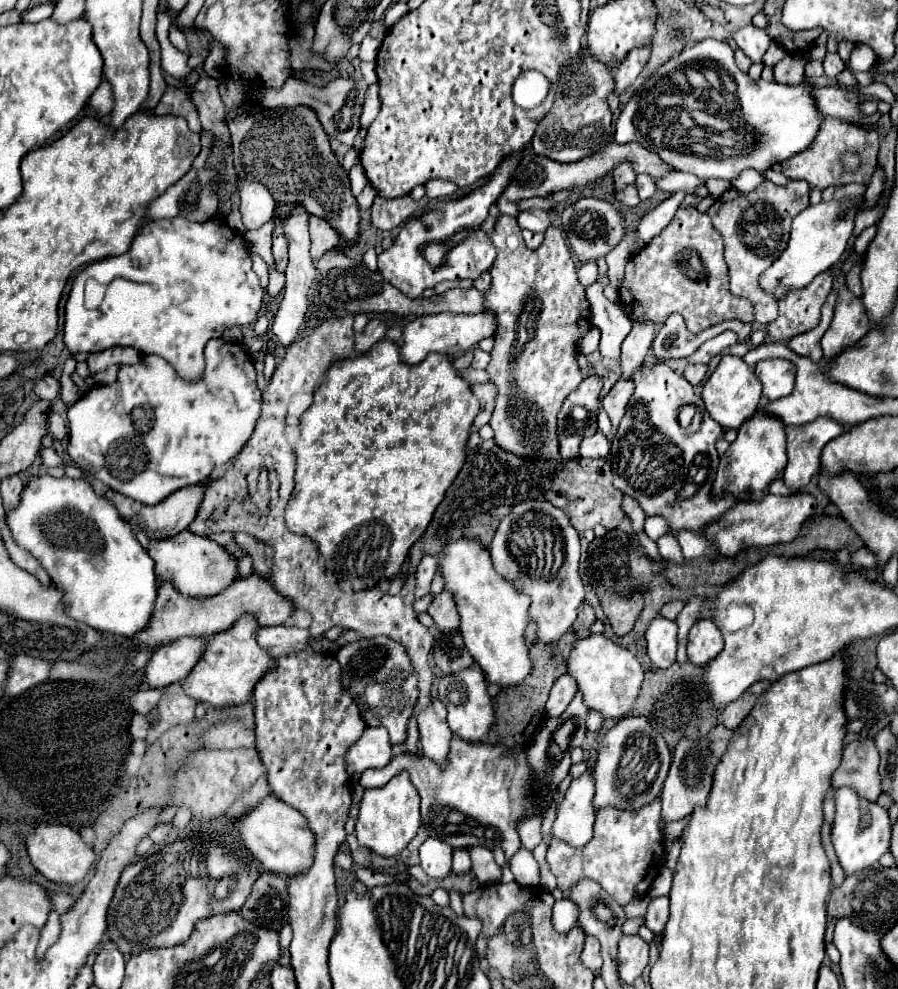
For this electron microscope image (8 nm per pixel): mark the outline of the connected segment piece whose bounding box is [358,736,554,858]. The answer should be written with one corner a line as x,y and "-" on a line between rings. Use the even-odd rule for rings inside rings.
458,736
452,738
450,742
450,764
442,770
438,768
432,760
426,756
416,756
416,754
400,754
394,756
392,762
382,768
382,770
364,770
362,776
358,778
358,784
362,788
378,788
388,784
398,772
406,770
410,774
410,780
414,788
418,790
420,796
420,808
422,808
422,824
430,832
430,836
444,840
452,848
472,848
472,846
484,846
484,848
502,848
506,858
512,858
516,850
520,848
520,838
518,838
518,822
536,816
536,814
546,814
552,804
554,804
554,790
540,788
540,780
534,778
532,766
528,764
526,758
526,748
520,748
518,752
510,752
504,744
488,744
488,742
466,742
-
450,812
460,812
464,818
450,818

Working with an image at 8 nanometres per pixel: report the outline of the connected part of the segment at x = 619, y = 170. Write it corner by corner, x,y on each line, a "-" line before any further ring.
620,162
616,168
614,168
614,186
616,188
622,188
626,184
632,184
636,180
636,172
632,168
632,164
628,162

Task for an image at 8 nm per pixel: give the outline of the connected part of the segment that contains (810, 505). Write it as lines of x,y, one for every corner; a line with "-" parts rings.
796,492
792,496
772,496
766,494
758,502
740,502
730,512
726,512
716,524
704,528
704,536
712,540
718,554
734,556
748,546
770,546
776,542
792,542
804,520
808,520
816,510
816,498
806,492

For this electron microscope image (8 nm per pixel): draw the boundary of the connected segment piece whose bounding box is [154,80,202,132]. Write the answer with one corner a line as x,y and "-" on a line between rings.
184,80
178,86
168,86
164,98
160,100
160,104
154,108
156,114
176,114
176,116
186,116
188,118
188,126
194,132
200,132
200,120
196,114
194,104
188,98
190,94
190,86
184,84

